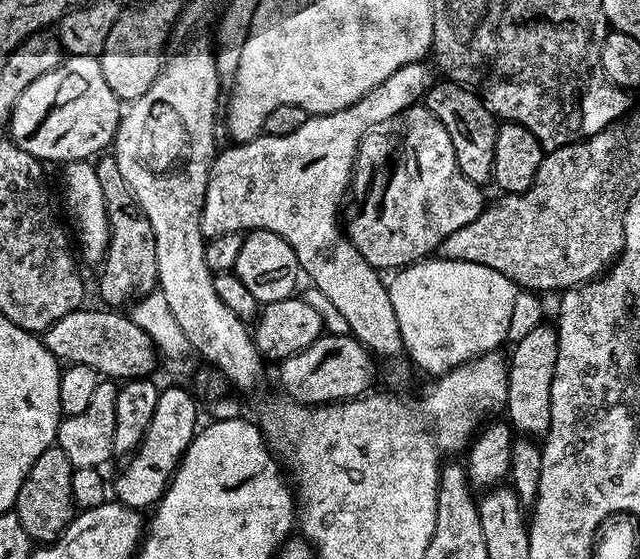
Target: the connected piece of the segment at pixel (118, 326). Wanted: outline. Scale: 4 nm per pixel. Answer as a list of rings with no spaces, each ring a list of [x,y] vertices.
[[[80,308],[61,316],[42,335],[53,357],[63,364],[88,366],[107,380],[146,378],[157,359],[155,342],[126,313],[115,308]]]

